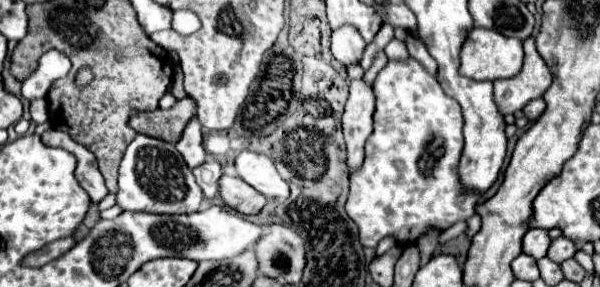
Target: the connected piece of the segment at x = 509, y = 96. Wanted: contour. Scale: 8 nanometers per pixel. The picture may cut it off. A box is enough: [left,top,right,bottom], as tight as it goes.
[493,37,551,115]

